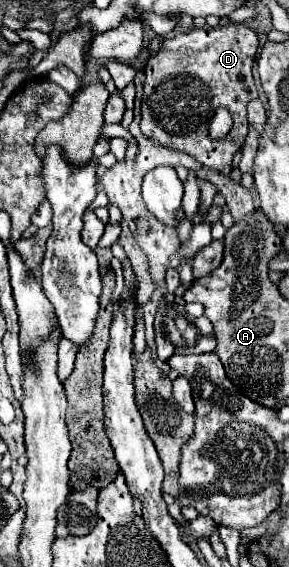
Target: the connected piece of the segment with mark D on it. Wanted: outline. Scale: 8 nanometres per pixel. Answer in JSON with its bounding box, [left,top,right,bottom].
[141,23,259,175]

